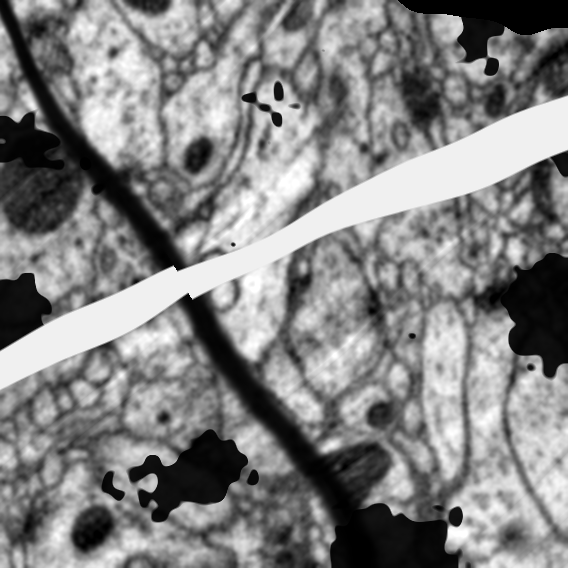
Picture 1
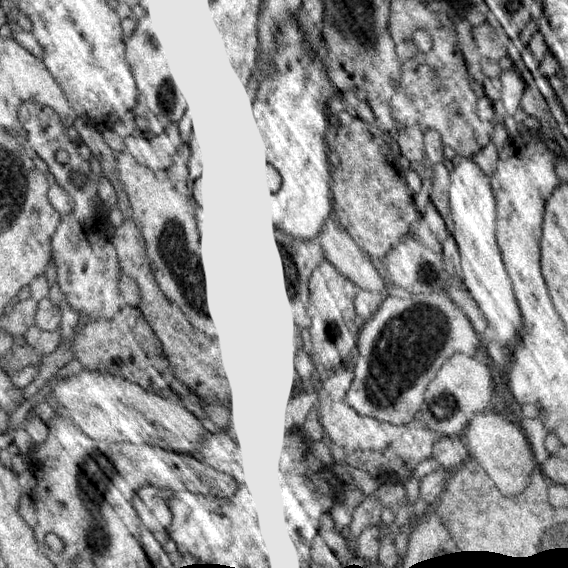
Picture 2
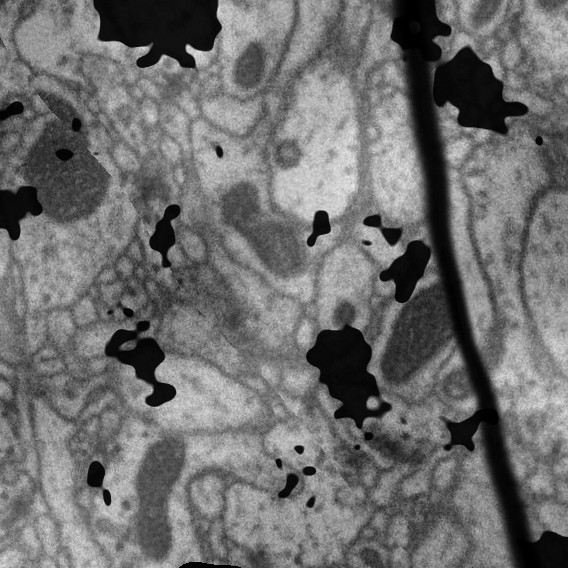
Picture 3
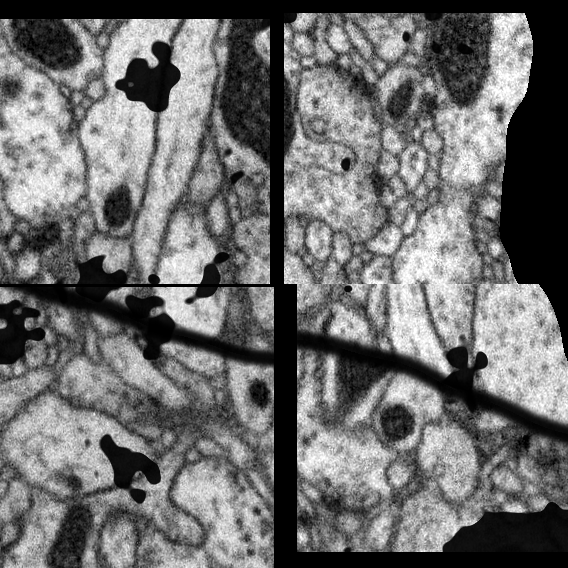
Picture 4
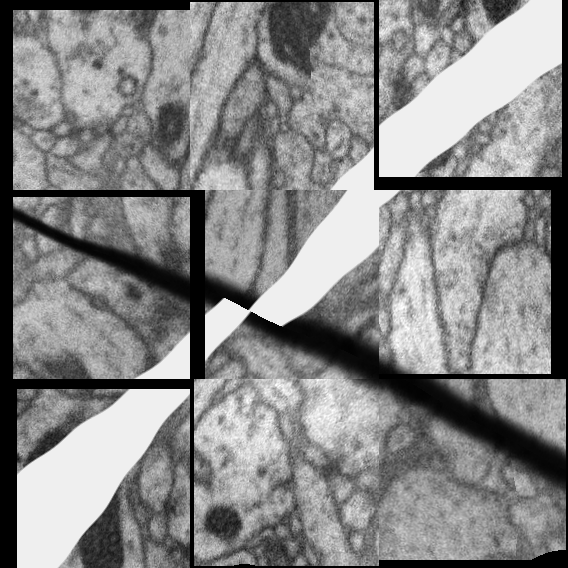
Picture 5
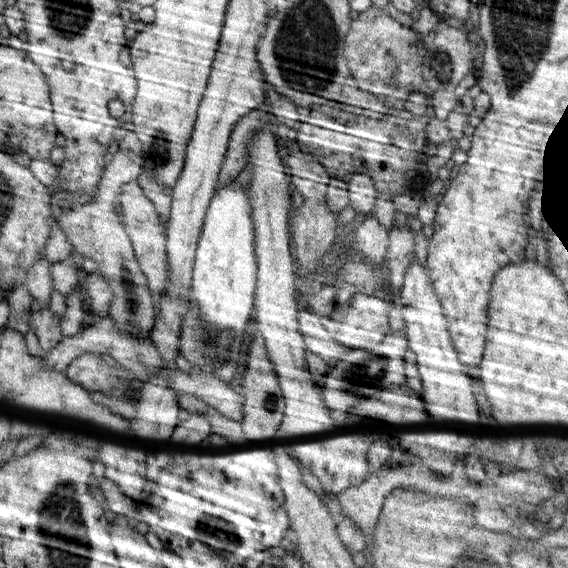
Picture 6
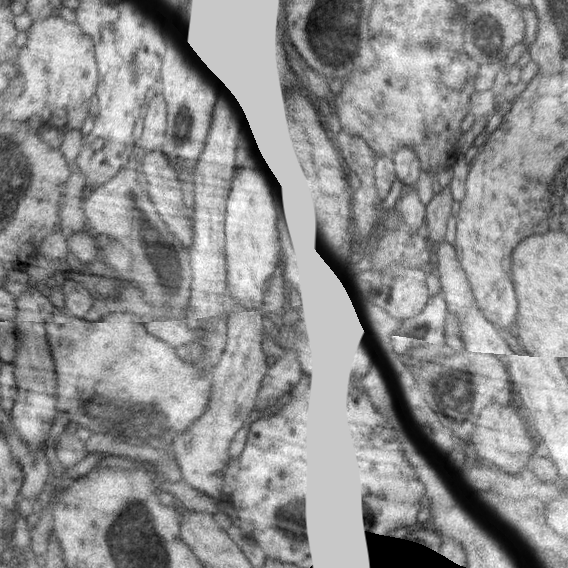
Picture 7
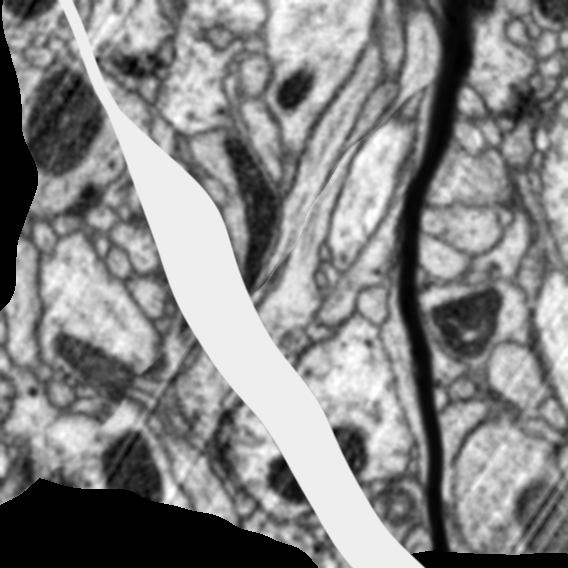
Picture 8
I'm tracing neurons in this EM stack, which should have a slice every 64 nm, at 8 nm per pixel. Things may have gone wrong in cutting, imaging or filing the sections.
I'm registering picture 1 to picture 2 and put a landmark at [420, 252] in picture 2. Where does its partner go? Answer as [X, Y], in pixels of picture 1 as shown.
[380, 392]

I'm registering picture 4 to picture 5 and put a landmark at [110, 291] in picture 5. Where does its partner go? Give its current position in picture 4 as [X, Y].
[91, 390]

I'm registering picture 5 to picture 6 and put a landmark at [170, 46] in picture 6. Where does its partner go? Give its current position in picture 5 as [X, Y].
[187, 18]

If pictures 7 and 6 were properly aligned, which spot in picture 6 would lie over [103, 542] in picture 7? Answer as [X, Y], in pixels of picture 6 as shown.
[30, 526]

